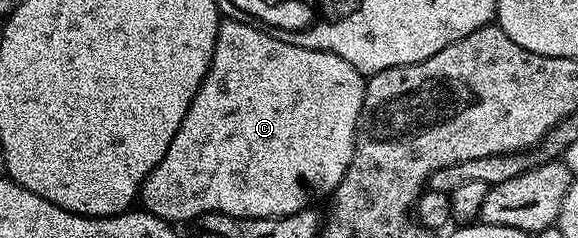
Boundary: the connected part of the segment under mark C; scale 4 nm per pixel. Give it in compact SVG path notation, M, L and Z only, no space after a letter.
M241 18L222 19L221 25L217 28L215 50L207 74L171 142L171 146L167 146L167 154L163 154L159 166L155 166L155 170L151 170L151 174L142 184L139 193L140 207L153 216L170 222L193 219L196 221L206 212L222 212L228 216L238 216L239 218L286 216L310 207L314 202L317 202L313 200L332 194L343 181L344 175L347 174L349 163L352 160L353 148L356 146L361 110L365 106L365 82L366 77L357 72L355 66L351 66L351 62L343 62L343 58L339 58L335 54L316 52L310 48L288 44L279 38L271 38L268 30L262 30L256 23L246 22Z

